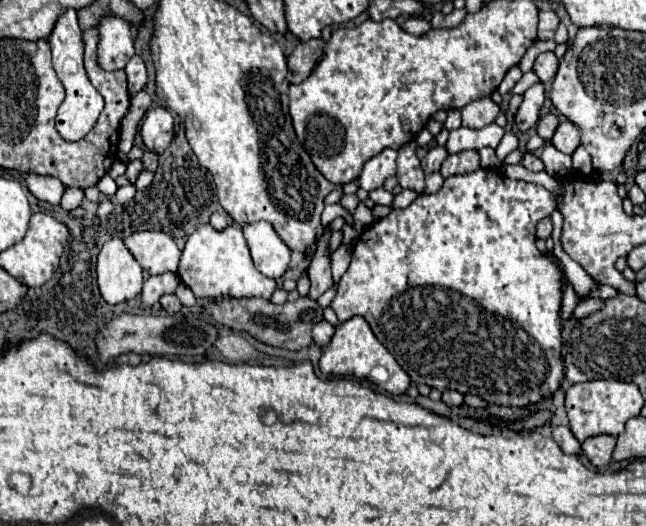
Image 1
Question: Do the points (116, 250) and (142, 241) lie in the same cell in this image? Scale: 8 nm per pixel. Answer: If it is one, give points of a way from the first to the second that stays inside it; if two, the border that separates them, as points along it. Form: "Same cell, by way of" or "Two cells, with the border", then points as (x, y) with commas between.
Two cells, with the border (123, 239), (125, 246), (127, 246), (129, 252), (133, 254), (135, 260), (137, 260), (137, 262), (141, 265), (141, 268), (144, 270), (146, 276)

